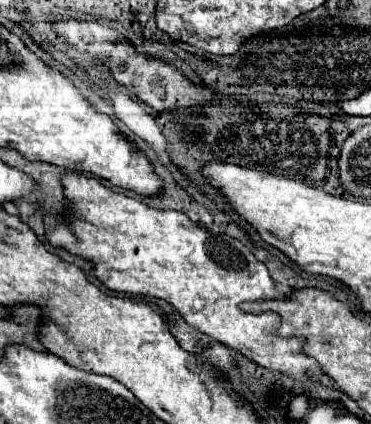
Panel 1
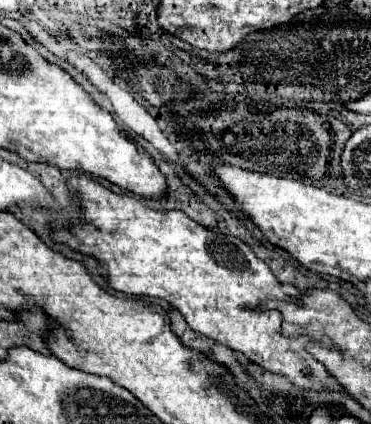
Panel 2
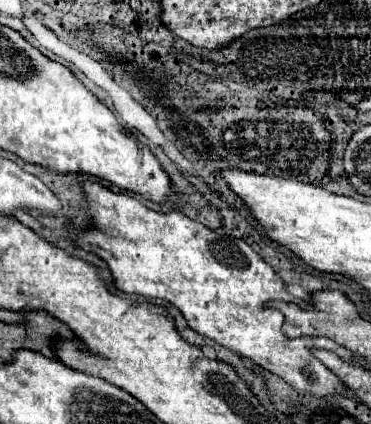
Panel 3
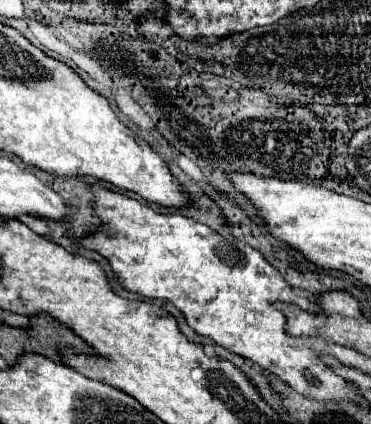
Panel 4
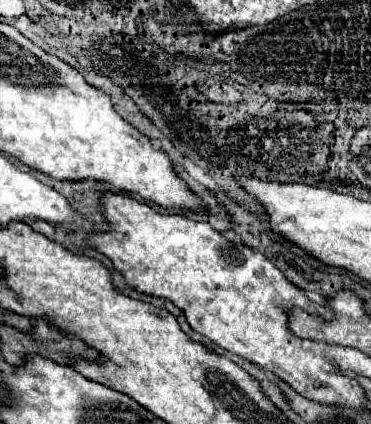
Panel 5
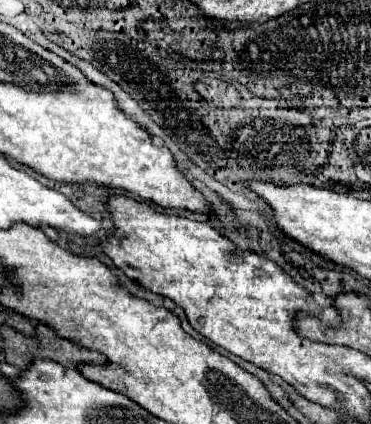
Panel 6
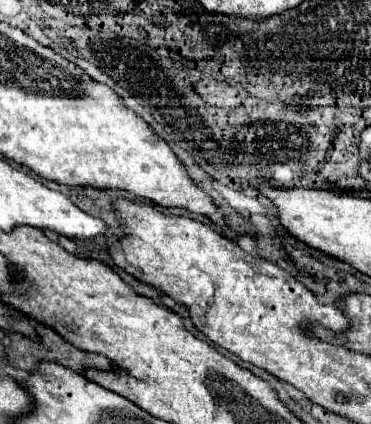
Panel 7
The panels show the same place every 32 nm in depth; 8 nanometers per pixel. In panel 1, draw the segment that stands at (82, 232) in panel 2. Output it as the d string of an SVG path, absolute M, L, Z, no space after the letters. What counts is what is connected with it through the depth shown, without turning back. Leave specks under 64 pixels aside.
M84 174L62 176L62 184L64 184L64 194L68 196L68 202L70 202L70 206L72 206L72 212L76 214L76 220L74 220L74 222L64 222L62 218L46 216L46 218L44 218L44 222L46 222L46 238L48 238L50 244L54 244L54 246L62 246L62 248L66 248L66 250L72 252L72 254L78 254L78 256L82 256L82 258L92 260L92 262L96 264L96 276L98 276L110 290L114 290L114 292L126 292L126 294L138 294L138 296L162 298L162 300L170 302L170 304L180 312L180 316L182 316L194 330L212 336L216 342L220 342L220 344L224 344L224 346L228 346L228 348L232 348L232 350L244 354L248 360L252 360L252 362L256 362L256 364L260 364L260 366L264 366L264 368L268 368L268 370L272 370L272 372L288 374L290 378L294 378L294 380L296 380L298 384L302 384L302 386L308 386L310 382L312 382L312 384L328 382L328 380L326 380L326 372L322 370L322 366L320 366L312 356L308 356L308 354L302 350L302 346L304 346L304 342L306 342L304 338L280 338L280 336L278 336L280 316L278 316L276 312L252 314L252 312L244 312L244 310L240 308L242 302L256 302L256 300L264 300L264 298L286 298L286 296L276 288L276 282L274 282L274 278L270 276L266 264L260 262L260 260L256 260L256 256L254 256L240 240L236 240L236 238L232 238L232 236L226 236L226 234L212 234L212 232L208 232L206 228L202 228L202 226L198 226L196 222L192 222L184 212L148 208L148 206L142 204L140 200L130 198L130 196L124 196L124 194L116 194L116 192L108 190L106 186L102 186L96 178L90 178L90 176L84 176Z

